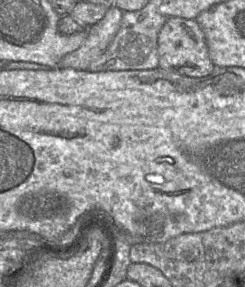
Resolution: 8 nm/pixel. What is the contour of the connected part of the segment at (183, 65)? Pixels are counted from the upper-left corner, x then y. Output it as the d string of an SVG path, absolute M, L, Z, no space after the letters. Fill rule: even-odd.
M169 17L158 35L159 67L188 77L204 77L212 73L214 64L210 59L204 33L196 19Z

